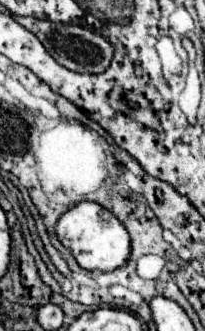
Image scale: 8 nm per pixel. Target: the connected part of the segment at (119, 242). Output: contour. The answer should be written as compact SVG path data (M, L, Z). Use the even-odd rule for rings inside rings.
M82 201L68 209L54 227L58 241L70 249L82 269L88 271L114 271L126 263L130 255L130 237L124 225L104 207L92 201Z

